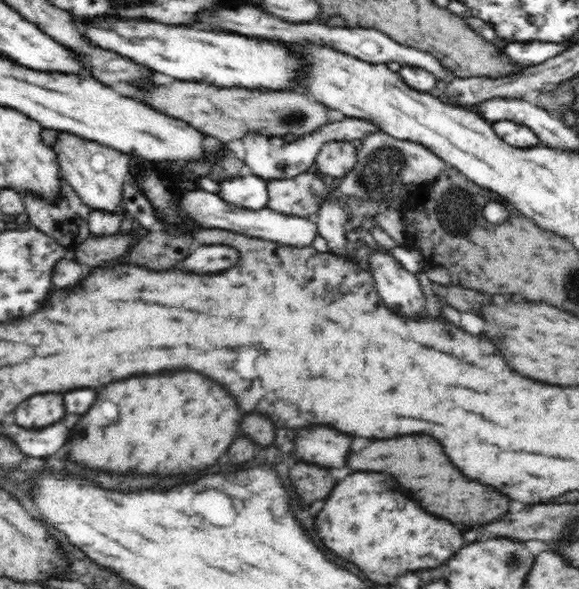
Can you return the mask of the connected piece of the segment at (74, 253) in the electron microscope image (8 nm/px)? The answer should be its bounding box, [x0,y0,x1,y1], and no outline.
[69,232,132,268]

